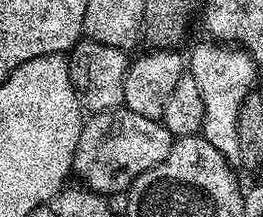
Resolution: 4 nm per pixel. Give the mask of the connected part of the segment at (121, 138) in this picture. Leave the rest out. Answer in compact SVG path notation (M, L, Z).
M126 108L95 111L85 121L78 136L78 148L72 161L75 177L89 190L105 196L123 195L142 172L162 164L170 152L174 136L164 127L163 121L138 116Z

